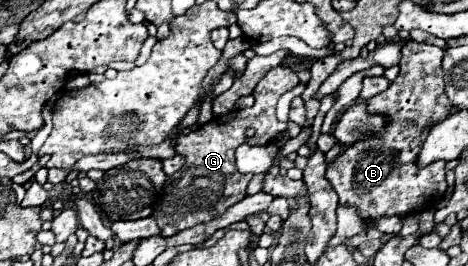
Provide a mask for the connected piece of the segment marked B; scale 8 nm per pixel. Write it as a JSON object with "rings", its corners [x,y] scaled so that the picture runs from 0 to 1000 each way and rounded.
{"rings":[[[872,158],[859,180],[855,278],[833,323],[782,383],[786,429],[825,436],[825,481],[812,511],[782,511],[744,549],[697,639],[697,669],[726,737],[726,774],[756,774],[774,827],[808,827],[816,812],[872,812],[906,797],[944,759],[953,692],[953,609],[927,609],[910,632],[889,617],[893,571],[932,459],[944,459],[966,383],[949,353],[944,271],[949,188],[919,165]]]}

